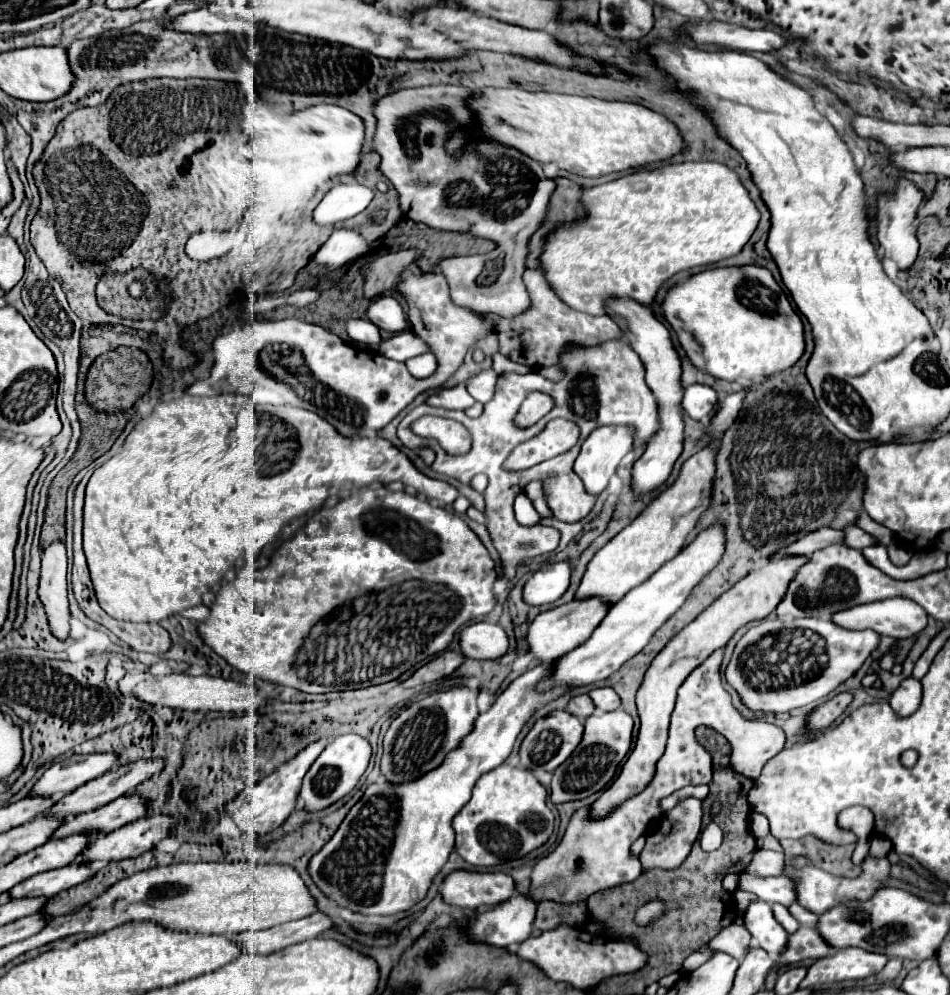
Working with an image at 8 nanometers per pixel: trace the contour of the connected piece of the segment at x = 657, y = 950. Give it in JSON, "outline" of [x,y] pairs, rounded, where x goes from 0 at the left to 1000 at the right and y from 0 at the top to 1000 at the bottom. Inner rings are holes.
{"outline":[[[738,730],[738,734],[734,734],[734,740],[736,740],[736,746],[748,756],[751,772],[753,772],[751,784],[746,788],[748,796],[746,796],[746,802],[740,804],[740,814],[748,816],[751,806],[759,808],[759,816],[753,822],[751,820],[746,822],[755,826],[757,832],[761,834],[759,852],[763,854],[757,852],[753,856],[740,856],[734,848],[732,854],[723,860],[721,868],[717,868],[717,872],[711,872],[704,876],[679,874],[668,886],[639,892],[635,896],[626,896],[618,907],[620,919],[628,923],[631,927],[635,927],[639,933],[645,933],[649,941],[664,941],[673,945],[673,953],[683,959],[685,967],[681,973],[685,981],[689,983],[696,983],[706,977],[715,977],[719,971],[719,965],[725,959],[729,959],[740,949],[744,949],[751,941],[755,941],[759,931],[763,933],[774,927],[776,907],[772,898],[761,894],[759,884],[763,882],[763,878],[780,878],[782,872],[786,872],[786,868],[791,866],[793,854],[795,854],[795,844],[786,828],[786,822],[791,818],[791,810],[786,806],[786,794],[791,792],[793,786],[774,778],[767,772],[769,752],[757,736]],[[681,905],[698,905],[700,919],[685,931],[675,933],[668,929],[666,921],[668,921],[668,915],[677,911]]]}

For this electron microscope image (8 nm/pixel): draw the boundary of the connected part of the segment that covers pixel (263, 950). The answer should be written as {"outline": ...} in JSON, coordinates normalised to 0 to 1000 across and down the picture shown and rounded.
{"outline":[[[332,917],[323,923],[287,931],[283,935],[249,939],[245,941],[245,947],[256,953],[256,959],[283,959],[283,957],[294,957],[306,949],[327,945],[344,933],[348,933],[346,923],[338,917]]]}

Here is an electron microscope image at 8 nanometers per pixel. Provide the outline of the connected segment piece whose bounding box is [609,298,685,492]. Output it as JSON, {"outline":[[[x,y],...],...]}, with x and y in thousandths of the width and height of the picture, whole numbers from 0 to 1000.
{"outline":[[[649,299],[649,302],[641,304],[641,318],[645,318],[645,320],[654,318],[658,322],[658,330],[656,330],[658,338],[662,342],[662,348],[673,356],[673,360],[681,372],[679,382],[681,382],[681,388],[685,390],[685,394],[689,396],[692,408],[694,408],[694,432],[681,444],[677,458],[666,468],[666,492],[668,494],[681,494],[681,492],[696,488],[702,482],[711,462],[715,460],[715,456],[719,452],[719,430],[721,430],[721,426],[719,426],[719,410],[717,410],[717,400],[719,400],[717,362],[708,350],[704,332],[679,308],[666,304],[666,302]]]}

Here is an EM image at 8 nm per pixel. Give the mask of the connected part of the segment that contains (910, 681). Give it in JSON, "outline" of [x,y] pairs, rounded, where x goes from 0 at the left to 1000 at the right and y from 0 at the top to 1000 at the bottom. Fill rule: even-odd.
{"outline":[[[953,681],[938,697],[936,708],[946,720],[959,720],[969,708],[969,685],[963,681]]]}

